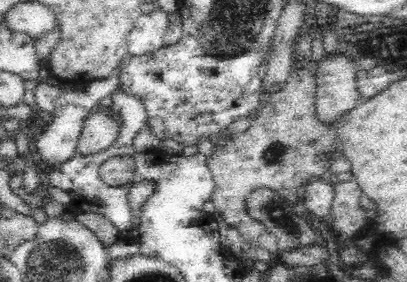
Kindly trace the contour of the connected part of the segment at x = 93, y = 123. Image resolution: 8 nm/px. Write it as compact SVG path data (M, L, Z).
M94 108L84 119L82 134L78 139L78 154L100 153L118 141L121 123L118 123L110 110Z

